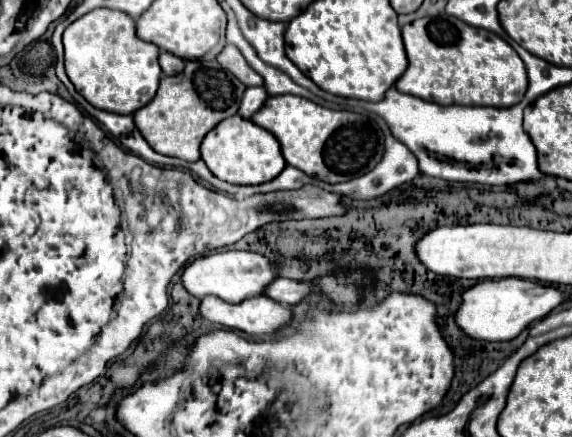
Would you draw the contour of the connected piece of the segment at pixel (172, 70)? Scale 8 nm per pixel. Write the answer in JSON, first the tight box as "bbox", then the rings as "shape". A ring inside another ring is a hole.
{"bbox":[159,52,185,76],"shape":[[[161,52],[159,54],[159,64],[163,68],[163,74],[167,74],[167,76],[173,76],[173,74],[181,72],[181,68],[185,68],[185,60],[173,56],[171,52]]]}

